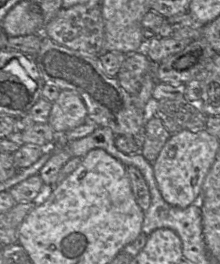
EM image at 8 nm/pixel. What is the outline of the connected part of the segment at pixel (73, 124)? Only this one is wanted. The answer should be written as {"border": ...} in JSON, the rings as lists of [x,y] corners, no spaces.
{"border":[[[60,90],[58,98],[52,102],[48,123],[57,134],[63,134],[81,125],[87,115],[85,103],[76,92]]]}

